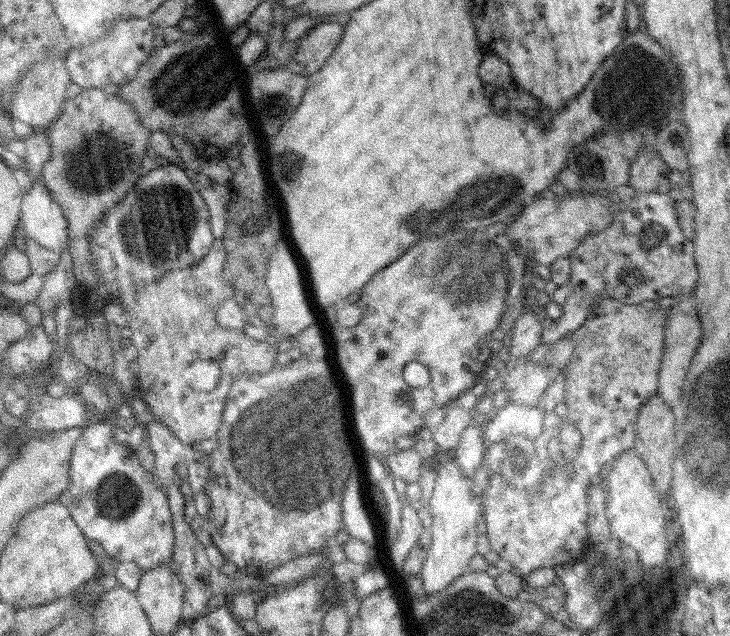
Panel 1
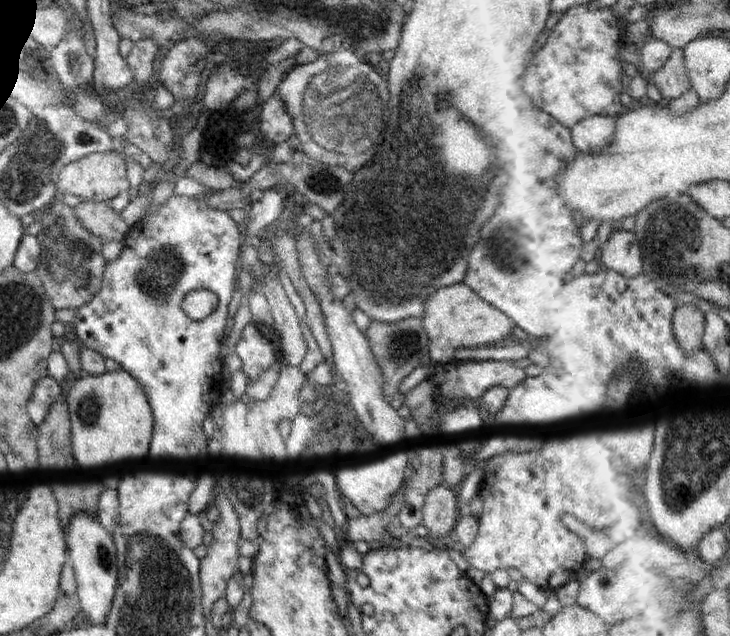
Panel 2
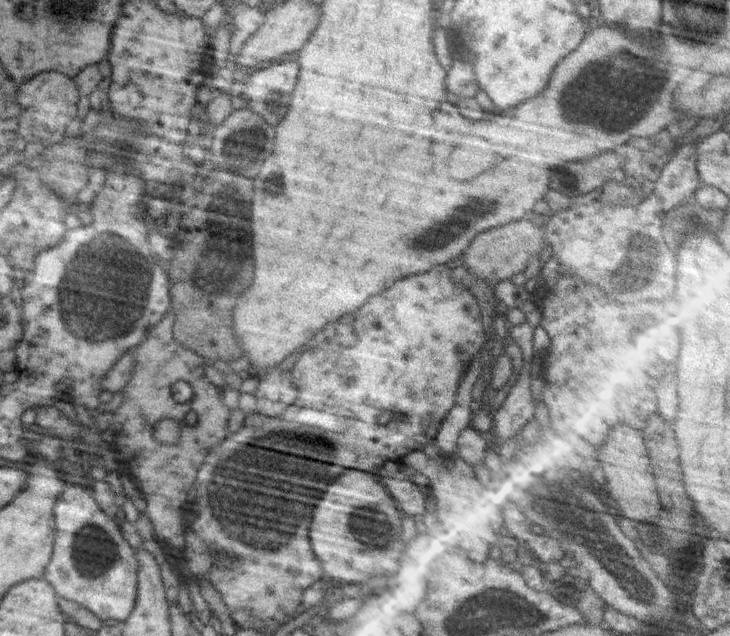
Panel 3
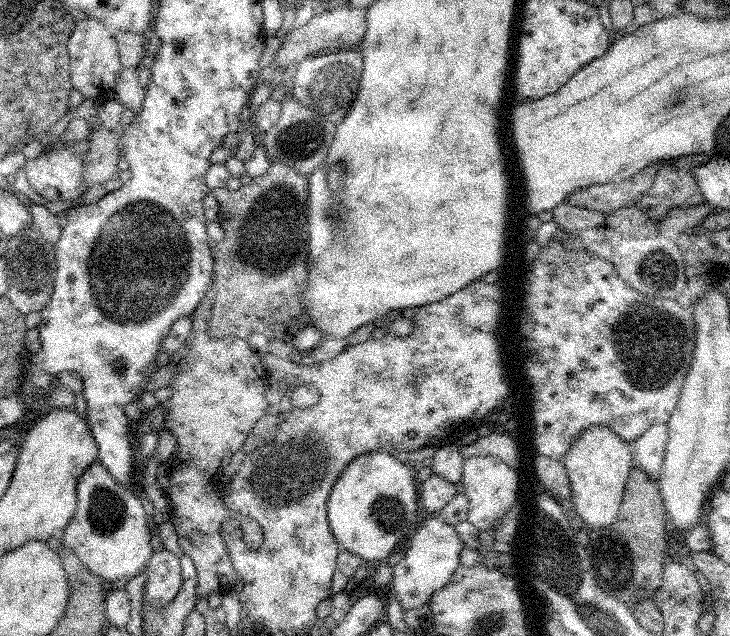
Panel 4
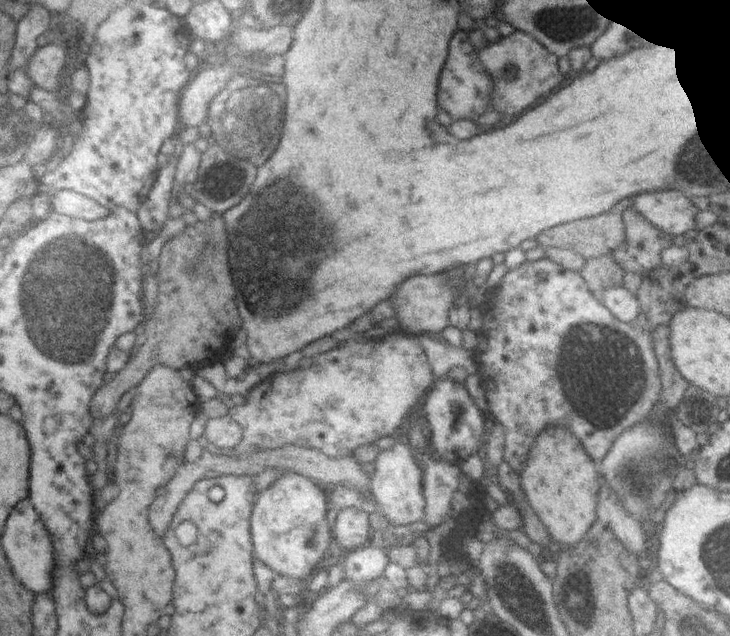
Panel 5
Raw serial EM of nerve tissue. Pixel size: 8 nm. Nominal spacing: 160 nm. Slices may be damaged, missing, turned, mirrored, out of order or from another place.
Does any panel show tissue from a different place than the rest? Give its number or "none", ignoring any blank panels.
none

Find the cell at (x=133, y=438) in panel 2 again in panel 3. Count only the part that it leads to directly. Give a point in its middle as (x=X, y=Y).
(x=13, y=547)

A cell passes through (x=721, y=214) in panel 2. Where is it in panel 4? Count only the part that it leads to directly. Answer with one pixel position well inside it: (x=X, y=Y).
(x=729, y=185)

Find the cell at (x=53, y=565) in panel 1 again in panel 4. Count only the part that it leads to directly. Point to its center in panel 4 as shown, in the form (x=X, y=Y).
(x=19, y=601)

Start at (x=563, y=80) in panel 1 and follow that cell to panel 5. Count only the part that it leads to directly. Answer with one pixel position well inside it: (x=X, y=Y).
(x=538, y=72)

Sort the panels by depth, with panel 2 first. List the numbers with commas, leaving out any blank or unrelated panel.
2, 5, 4, 3, 1

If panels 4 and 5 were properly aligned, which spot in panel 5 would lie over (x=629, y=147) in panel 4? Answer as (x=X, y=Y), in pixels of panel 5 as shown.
(x=592, y=178)

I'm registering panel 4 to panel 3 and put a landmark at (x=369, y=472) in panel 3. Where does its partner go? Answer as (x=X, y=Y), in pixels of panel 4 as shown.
(x=406, y=462)

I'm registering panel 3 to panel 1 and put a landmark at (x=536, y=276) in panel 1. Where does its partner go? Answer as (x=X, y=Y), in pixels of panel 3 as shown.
(x=518, y=288)

